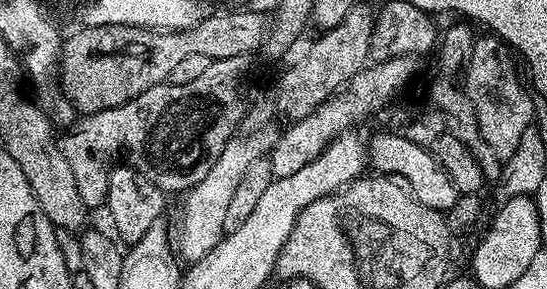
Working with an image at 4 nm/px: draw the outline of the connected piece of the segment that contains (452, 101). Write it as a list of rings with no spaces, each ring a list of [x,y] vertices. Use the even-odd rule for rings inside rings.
[[[458,23],[447,27],[440,34],[435,56],[432,58],[434,61],[433,74],[429,77],[429,101],[433,104],[430,106],[436,112],[445,116],[445,128],[452,131],[455,139],[459,139],[459,143],[463,143],[467,147],[467,151],[471,151],[471,155],[475,155],[475,163],[479,163],[483,175],[487,179],[496,179],[501,173],[502,158],[497,157],[495,151],[491,151],[491,147],[483,139],[483,135],[479,131],[475,103],[471,103],[471,99],[465,94],[463,88],[465,64],[471,59],[475,40],[475,32],[473,33],[472,28],[474,29],[472,24]]]

